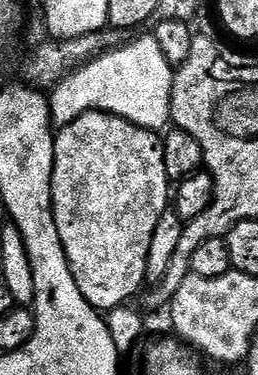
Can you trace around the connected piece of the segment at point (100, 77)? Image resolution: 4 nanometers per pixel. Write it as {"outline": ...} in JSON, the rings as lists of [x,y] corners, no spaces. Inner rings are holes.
{"outline":[[[145,34],[138,40],[137,37],[130,39],[129,43],[114,48],[112,52],[96,56],[76,72],[70,72],[52,89],[49,110],[54,121],[62,125],[75,122],[75,118],[85,112],[106,112],[140,128],[160,133],[171,120],[169,107],[174,71],[167,58],[163,58],[157,39],[152,34]]]}

